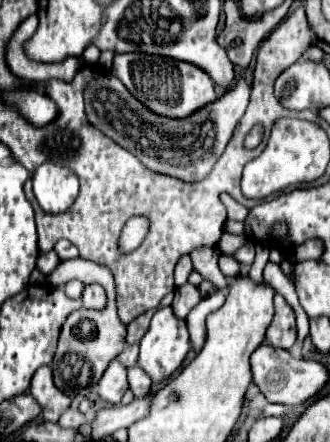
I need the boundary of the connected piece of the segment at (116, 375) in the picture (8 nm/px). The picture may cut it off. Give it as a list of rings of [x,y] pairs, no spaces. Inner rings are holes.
[[[114,360],[110,362],[110,366],[106,368],[104,376],[98,382],[98,394],[104,402],[118,406],[126,390],[128,390],[128,368],[122,366],[118,360]]]

